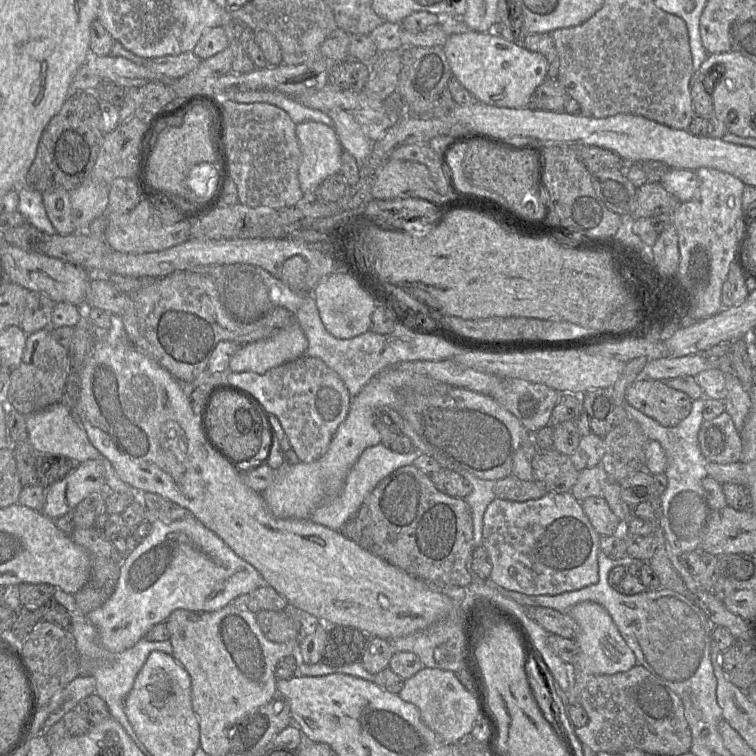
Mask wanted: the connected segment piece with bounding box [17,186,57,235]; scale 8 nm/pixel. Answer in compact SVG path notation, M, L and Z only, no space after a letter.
M21 186L17 194L19 197L18 211L24 216L26 223L48 235L57 234L47 216L42 199L43 193Z

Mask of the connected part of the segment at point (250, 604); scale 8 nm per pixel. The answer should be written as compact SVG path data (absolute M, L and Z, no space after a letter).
M268 585L238 596L230 605L255 615L260 611L283 611L289 606L287 600Z

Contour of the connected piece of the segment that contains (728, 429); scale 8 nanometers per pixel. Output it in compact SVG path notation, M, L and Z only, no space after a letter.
M726 411L702 423L698 442L703 456L709 463L729 464L741 460L741 434Z

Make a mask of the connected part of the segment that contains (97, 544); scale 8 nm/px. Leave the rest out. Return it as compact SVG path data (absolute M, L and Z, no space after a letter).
M75 528L70 538L75 544L85 549L91 558L91 575L87 583L74 594L77 610L83 615L87 615L91 611L102 606L114 592L124 555L120 554L110 540L106 540L102 531L93 528Z

